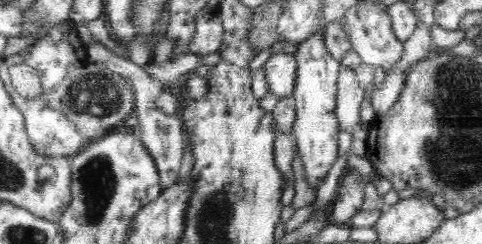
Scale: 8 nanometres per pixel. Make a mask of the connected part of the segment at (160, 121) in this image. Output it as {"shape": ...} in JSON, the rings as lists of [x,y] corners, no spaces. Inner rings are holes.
{"shape":[[[94,38],[94,41],[87,47],[87,54],[90,63],[100,63],[104,67],[124,76],[133,87],[135,96],[135,112],[139,118],[138,136],[144,144],[146,151],[155,161],[161,190],[165,190],[169,185],[177,181],[178,171],[182,165],[182,157],[184,157],[184,147],[186,144],[185,125],[179,115],[169,117],[165,112],[160,111],[155,102],[160,95],[164,93],[166,88],[160,81],[150,77],[143,66],[136,65],[132,61],[122,58],[122,56],[110,51],[101,42]]]}

